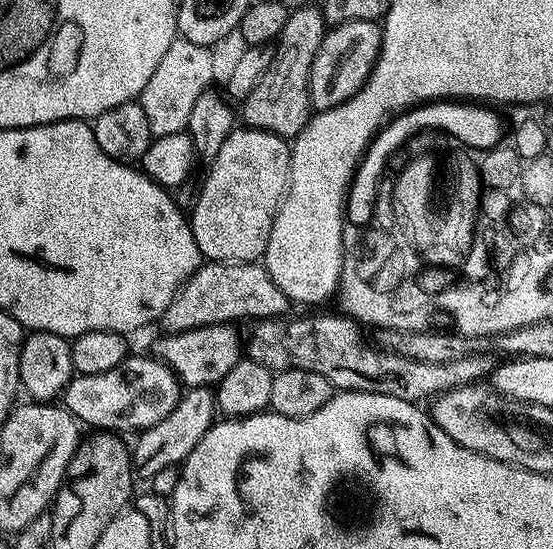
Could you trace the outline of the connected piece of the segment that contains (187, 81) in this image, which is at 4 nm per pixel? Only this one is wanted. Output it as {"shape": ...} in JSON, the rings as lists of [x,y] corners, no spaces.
{"shape":[[[181,37],[175,38],[138,98],[139,105],[144,107],[149,129],[154,137],[176,134],[186,129],[196,100],[213,84],[216,67],[212,53],[209,46],[194,44]]]}

